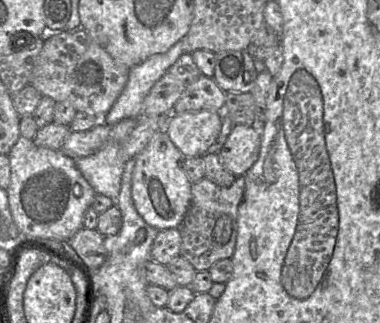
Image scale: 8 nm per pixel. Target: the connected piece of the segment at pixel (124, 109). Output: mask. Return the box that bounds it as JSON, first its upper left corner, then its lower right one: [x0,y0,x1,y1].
[100,40,184,124]

